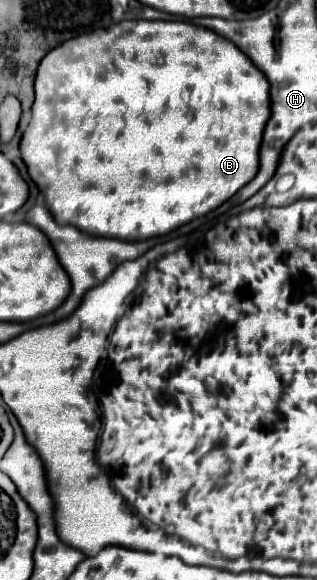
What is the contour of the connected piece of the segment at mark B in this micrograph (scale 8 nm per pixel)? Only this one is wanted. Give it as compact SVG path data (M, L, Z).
M129 20L105 30L75 36L57 48L49 50L39 64L35 78L35 102L31 108L31 122L23 132L21 156L29 168L29 176L47 198L47 206L59 224L71 224L91 236L115 236L119 240L147 240L163 236L191 220L207 216L223 202L227 202L251 176L259 170L259 151L263 128L271 118L271 84L267 76L253 64L247 54L231 40L217 32L187 22L149 22Z

